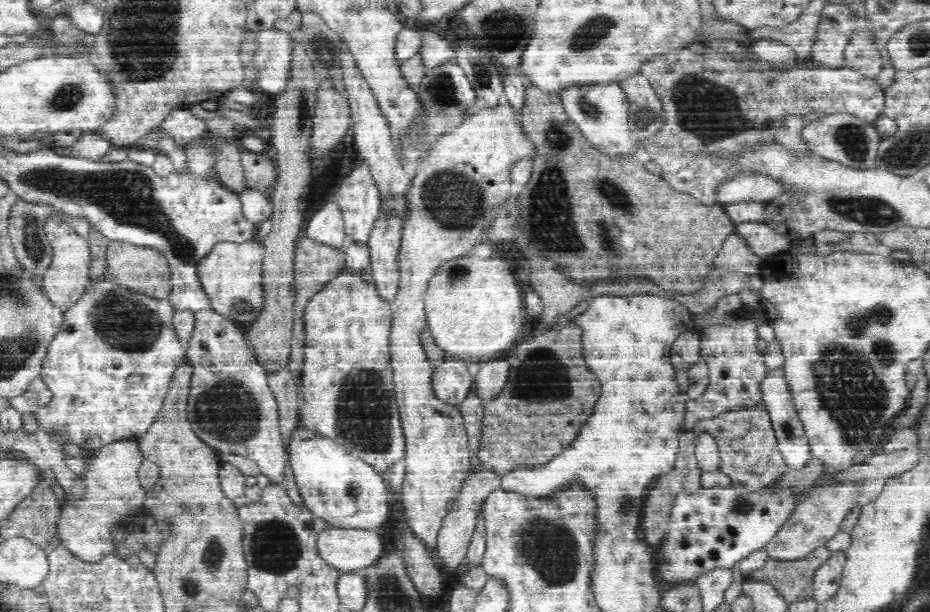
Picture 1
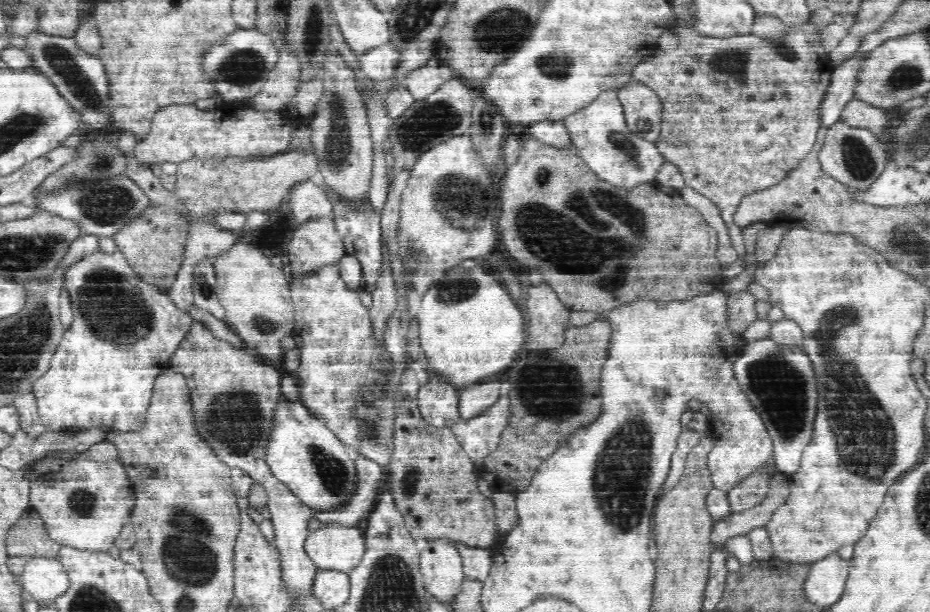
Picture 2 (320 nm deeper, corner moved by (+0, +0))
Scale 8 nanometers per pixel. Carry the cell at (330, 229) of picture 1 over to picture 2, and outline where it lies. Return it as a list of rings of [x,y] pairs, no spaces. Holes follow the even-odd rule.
[[[310,180],[296,185],[288,195],[288,202],[298,225],[310,221],[332,221],[335,218],[332,198],[328,197],[322,186]]]

